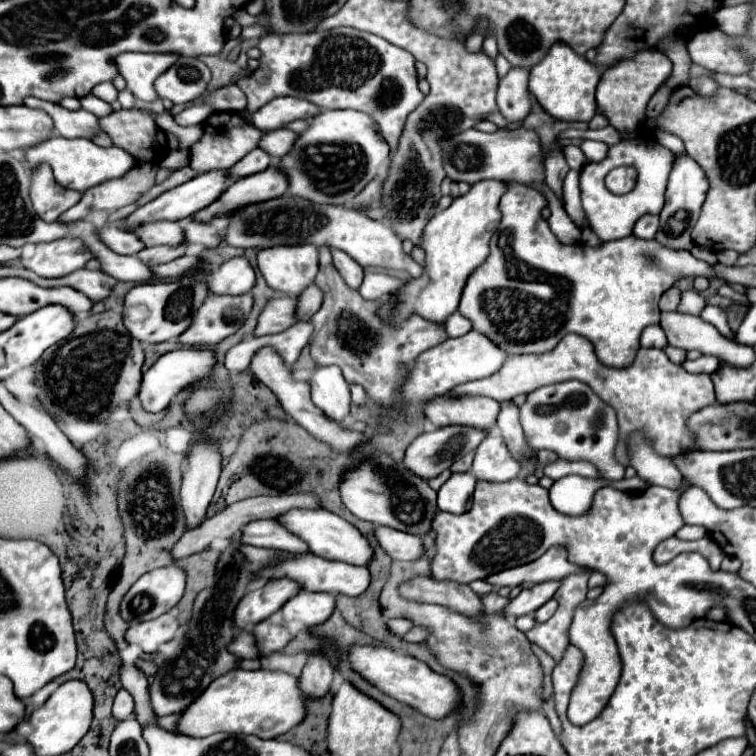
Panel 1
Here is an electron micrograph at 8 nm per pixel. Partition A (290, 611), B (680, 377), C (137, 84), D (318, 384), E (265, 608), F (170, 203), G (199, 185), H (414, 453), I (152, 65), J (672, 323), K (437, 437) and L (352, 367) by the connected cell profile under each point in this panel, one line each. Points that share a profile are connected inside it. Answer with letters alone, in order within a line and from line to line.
A
B
C I
D
E
F G
H K
J
L

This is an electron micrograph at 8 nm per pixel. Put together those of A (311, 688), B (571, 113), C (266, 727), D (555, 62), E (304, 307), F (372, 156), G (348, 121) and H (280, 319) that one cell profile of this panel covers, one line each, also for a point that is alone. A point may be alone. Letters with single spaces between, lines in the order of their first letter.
A
B D
C
E
F G
H

